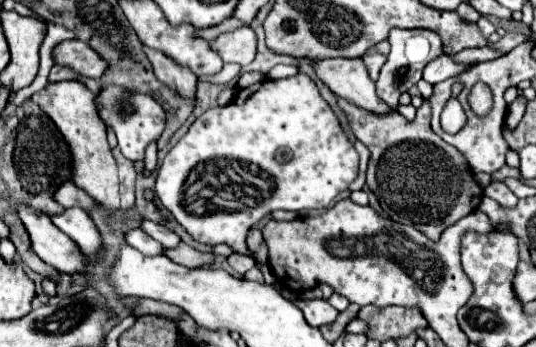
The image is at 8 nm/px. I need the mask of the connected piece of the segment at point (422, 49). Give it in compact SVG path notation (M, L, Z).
M392 28L388 40L392 44L392 50L388 54L388 62L380 70L380 78L376 80L376 92L382 100L386 100L386 104L398 108L400 94L406 92L410 86L414 86L422 78L424 66L440 54L438 50L442 50L442 40L440 40L438 32L426 30L426 28L412 28L412 30Z

